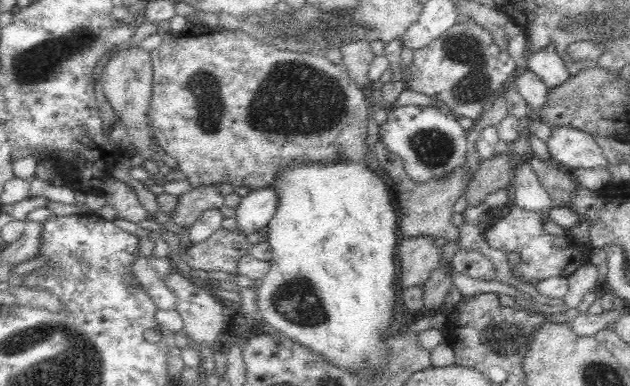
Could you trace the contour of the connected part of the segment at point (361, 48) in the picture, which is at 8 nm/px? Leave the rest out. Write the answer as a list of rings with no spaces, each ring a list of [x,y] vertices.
[[[350,40],[342,44],[340,48],[342,54],[342,64],[350,78],[363,90],[367,90],[370,85],[368,78],[368,66],[372,62],[375,54],[372,53],[370,42],[365,40]]]

